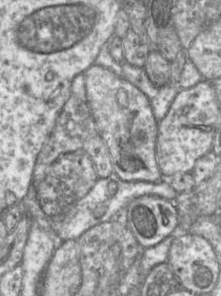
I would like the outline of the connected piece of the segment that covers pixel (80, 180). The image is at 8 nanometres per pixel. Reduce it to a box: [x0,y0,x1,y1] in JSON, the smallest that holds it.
[36,150,98,218]

